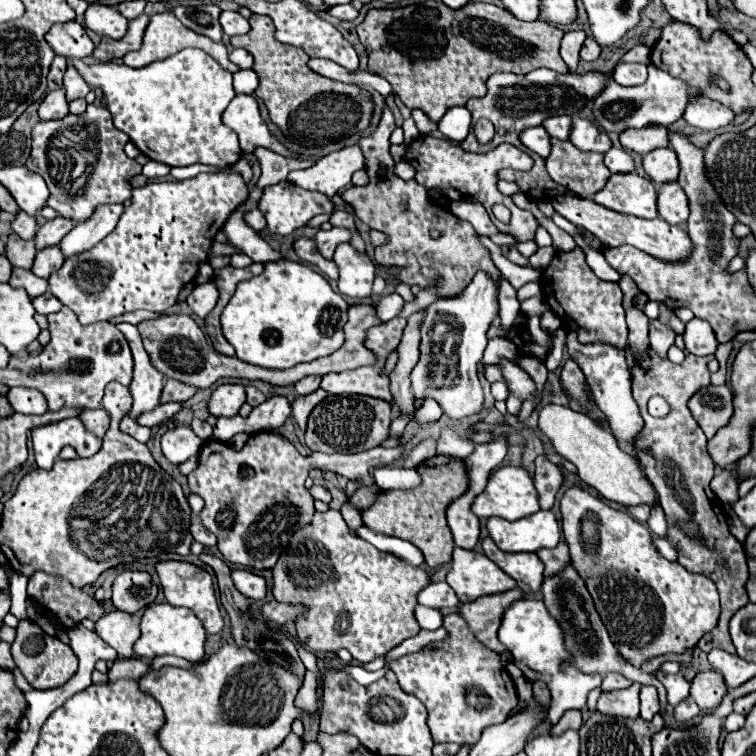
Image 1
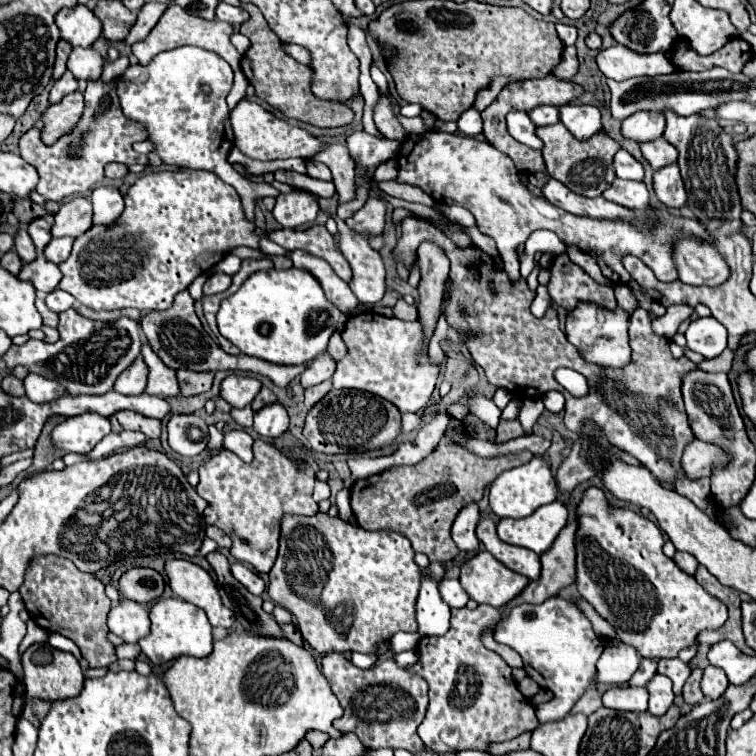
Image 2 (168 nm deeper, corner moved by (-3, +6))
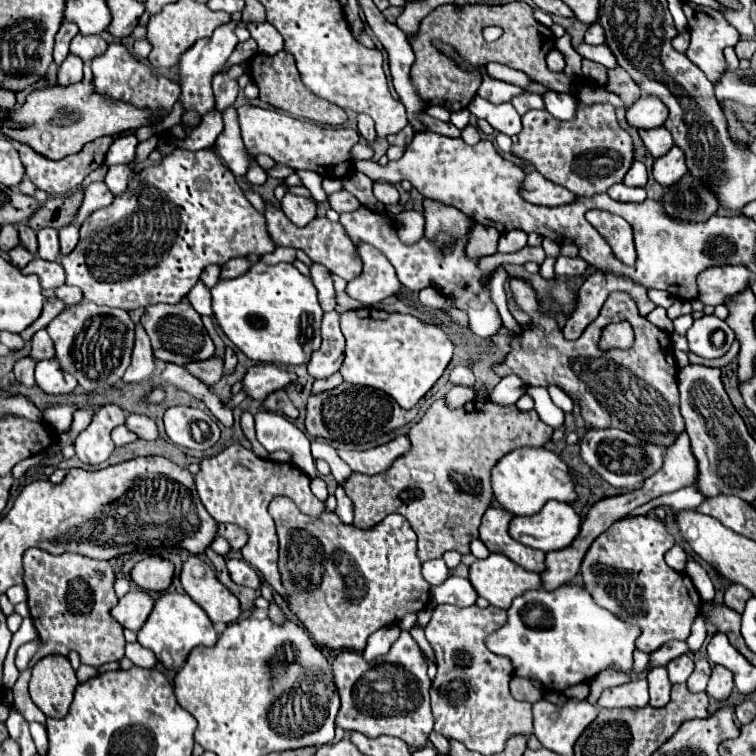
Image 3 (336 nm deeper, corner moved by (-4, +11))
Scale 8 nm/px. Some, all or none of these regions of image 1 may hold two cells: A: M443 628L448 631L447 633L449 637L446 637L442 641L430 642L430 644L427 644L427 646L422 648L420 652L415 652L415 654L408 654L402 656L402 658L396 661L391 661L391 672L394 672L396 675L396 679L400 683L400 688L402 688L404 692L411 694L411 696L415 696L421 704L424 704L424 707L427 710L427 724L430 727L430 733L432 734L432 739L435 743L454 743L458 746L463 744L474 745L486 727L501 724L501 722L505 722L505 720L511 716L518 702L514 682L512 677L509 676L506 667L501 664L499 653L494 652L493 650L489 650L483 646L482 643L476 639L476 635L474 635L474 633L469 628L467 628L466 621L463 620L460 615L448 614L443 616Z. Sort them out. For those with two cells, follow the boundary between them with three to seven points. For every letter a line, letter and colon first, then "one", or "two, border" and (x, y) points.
A: one

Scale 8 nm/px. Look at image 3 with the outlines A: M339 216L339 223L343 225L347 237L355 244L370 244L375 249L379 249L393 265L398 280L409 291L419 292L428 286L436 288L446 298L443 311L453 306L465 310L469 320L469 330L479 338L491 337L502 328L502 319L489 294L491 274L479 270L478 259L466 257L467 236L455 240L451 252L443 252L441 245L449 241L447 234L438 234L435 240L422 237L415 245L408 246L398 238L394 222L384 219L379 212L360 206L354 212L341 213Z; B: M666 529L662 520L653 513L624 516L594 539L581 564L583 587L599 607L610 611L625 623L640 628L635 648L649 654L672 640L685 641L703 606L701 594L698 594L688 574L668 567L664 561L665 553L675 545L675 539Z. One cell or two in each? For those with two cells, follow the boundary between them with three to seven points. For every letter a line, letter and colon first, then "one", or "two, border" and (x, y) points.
A: one
B: one

